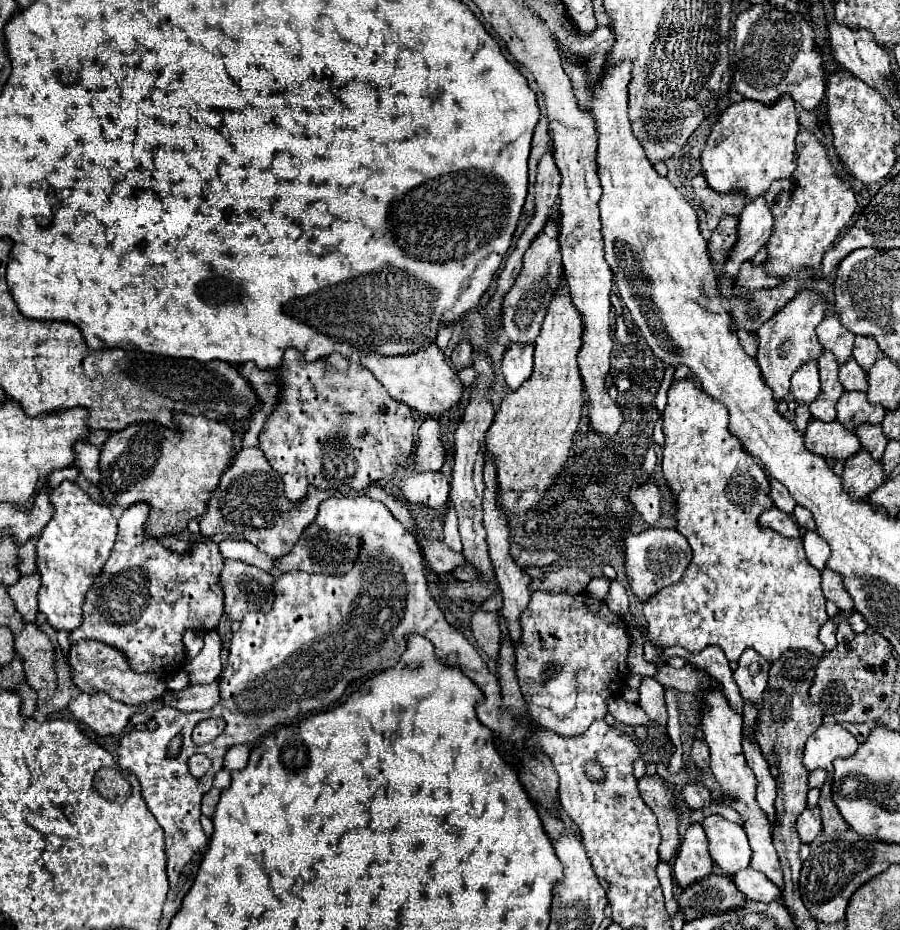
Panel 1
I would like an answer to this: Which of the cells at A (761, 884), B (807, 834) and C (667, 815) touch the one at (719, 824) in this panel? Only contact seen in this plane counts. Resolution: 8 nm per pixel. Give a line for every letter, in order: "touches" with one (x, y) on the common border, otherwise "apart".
A: touches (739, 870)
B: apart
C: apart

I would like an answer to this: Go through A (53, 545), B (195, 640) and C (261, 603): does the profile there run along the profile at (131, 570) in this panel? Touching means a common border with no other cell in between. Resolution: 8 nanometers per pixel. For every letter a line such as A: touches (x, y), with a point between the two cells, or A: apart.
A: touches (96, 576)
B: touches (183, 642)
C: touches (221, 585)

